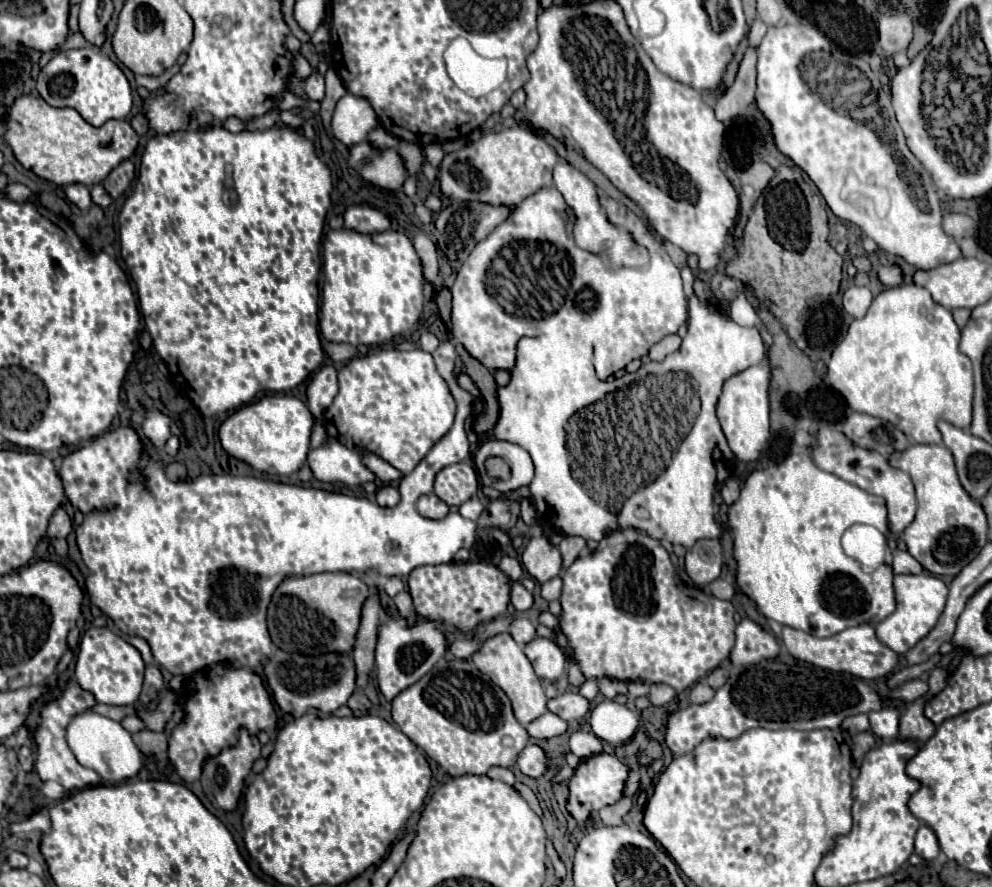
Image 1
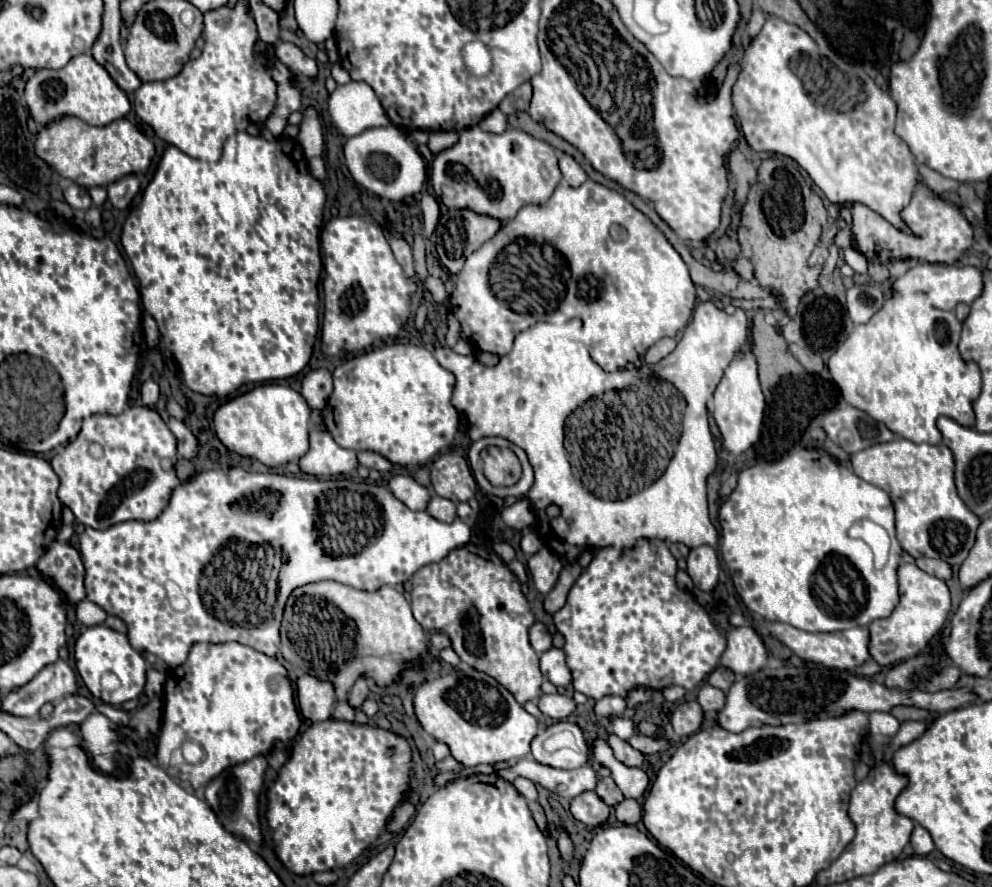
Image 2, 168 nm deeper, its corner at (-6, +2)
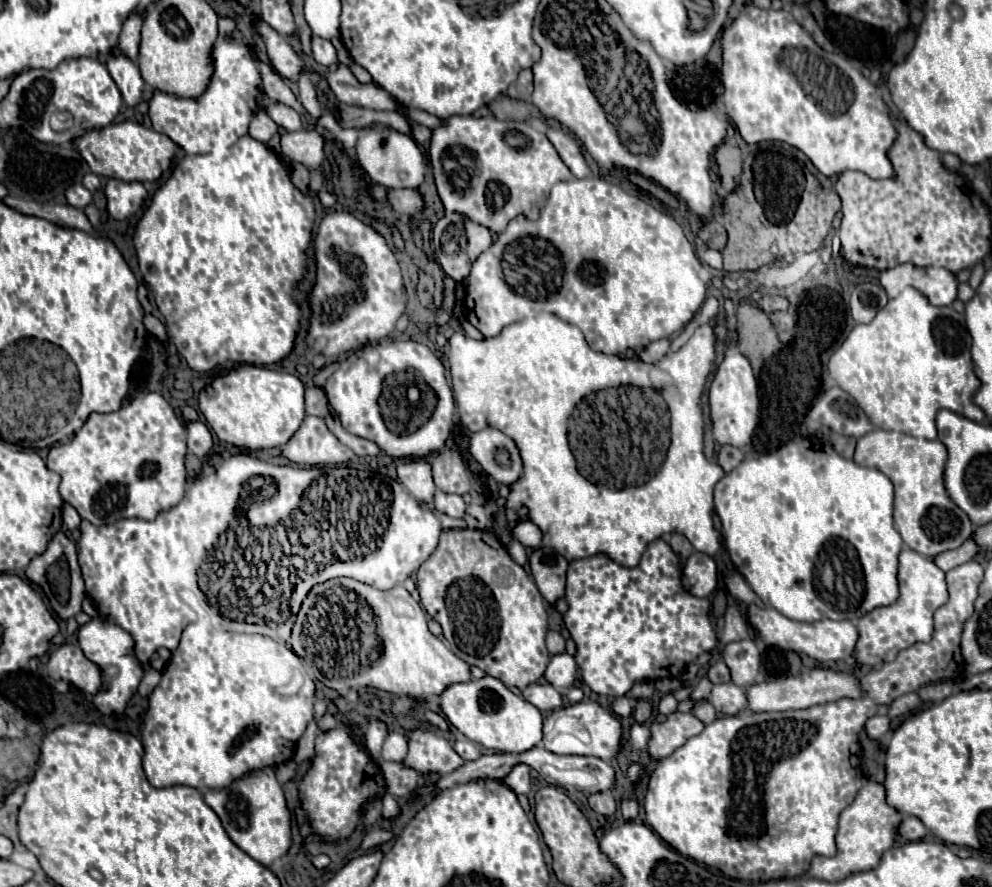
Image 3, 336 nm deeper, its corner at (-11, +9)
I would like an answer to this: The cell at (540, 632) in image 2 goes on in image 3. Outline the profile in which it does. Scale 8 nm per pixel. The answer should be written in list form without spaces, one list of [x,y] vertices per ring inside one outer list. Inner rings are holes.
[[[548,631],[546,635],[546,647],[550,651],[550,655],[556,655],[556,653],[562,653],[564,651],[564,637],[556,631]]]

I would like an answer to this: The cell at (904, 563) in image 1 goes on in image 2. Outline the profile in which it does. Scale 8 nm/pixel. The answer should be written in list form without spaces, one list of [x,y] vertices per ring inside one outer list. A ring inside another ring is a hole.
[[[917,558],[915,562],[921,570],[925,570],[927,574],[933,574],[933,576],[945,580],[945,582],[953,576],[953,570],[947,562],[941,562],[941,560],[935,560],[935,558]]]

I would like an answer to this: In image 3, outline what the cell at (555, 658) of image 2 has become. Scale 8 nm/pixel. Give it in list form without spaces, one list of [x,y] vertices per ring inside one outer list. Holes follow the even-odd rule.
[[[558,653],[552,655],[544,677],[550,681],[554,687],[570,687],[576,679],[576,663],[574,657],[568,653]]]

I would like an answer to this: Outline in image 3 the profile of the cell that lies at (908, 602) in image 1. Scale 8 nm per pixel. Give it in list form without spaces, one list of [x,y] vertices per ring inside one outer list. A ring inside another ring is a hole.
[[[906,547],[900,553],[898,583],[900,583],[900,597],[894,605],[878,607],[858,621],[860,639],[856,643],[856,659],[862,665],[874,667],[886,661],[894,661],[902,649],[908,649],[918,641],[928,641],[934,633],[934,613],[948,599],[948,585],[944,571],[938,569],[932,559]]]

